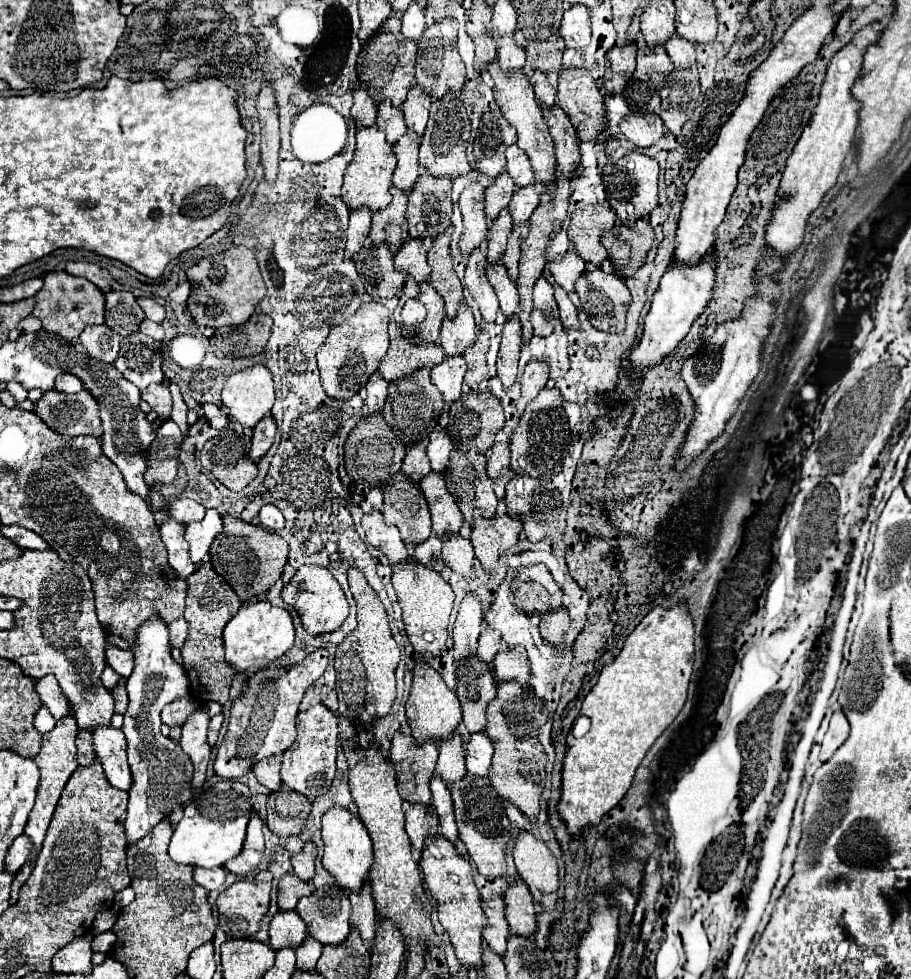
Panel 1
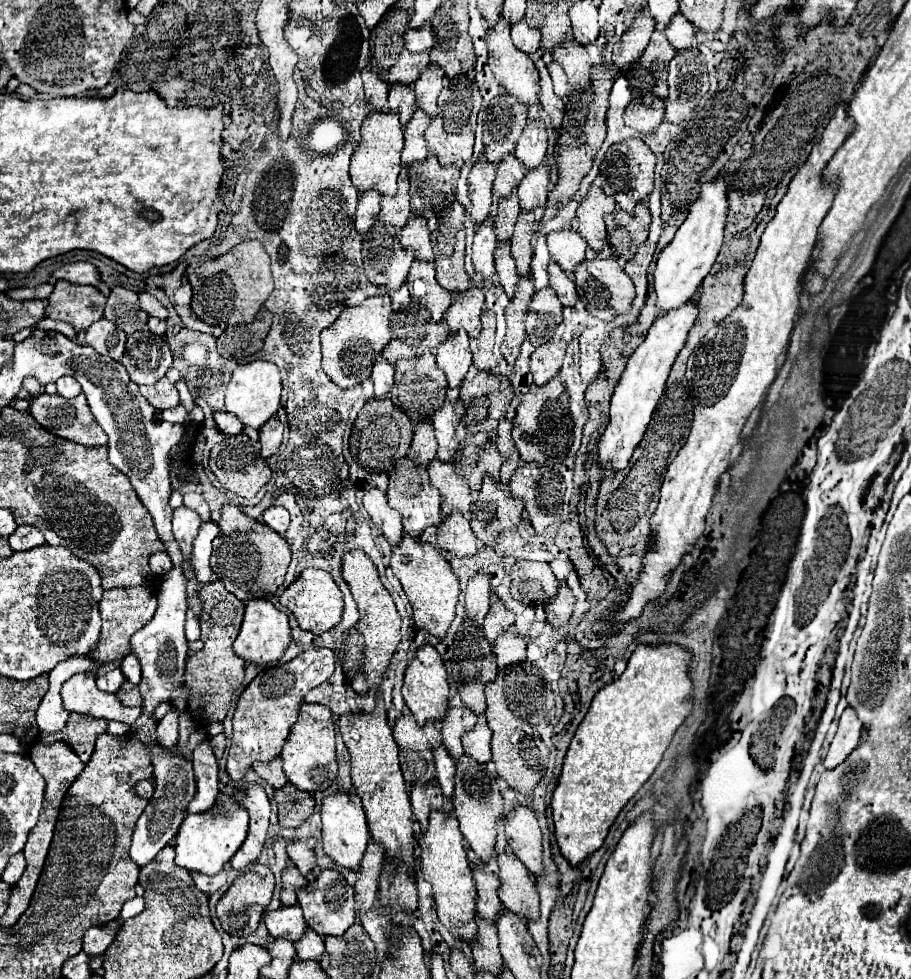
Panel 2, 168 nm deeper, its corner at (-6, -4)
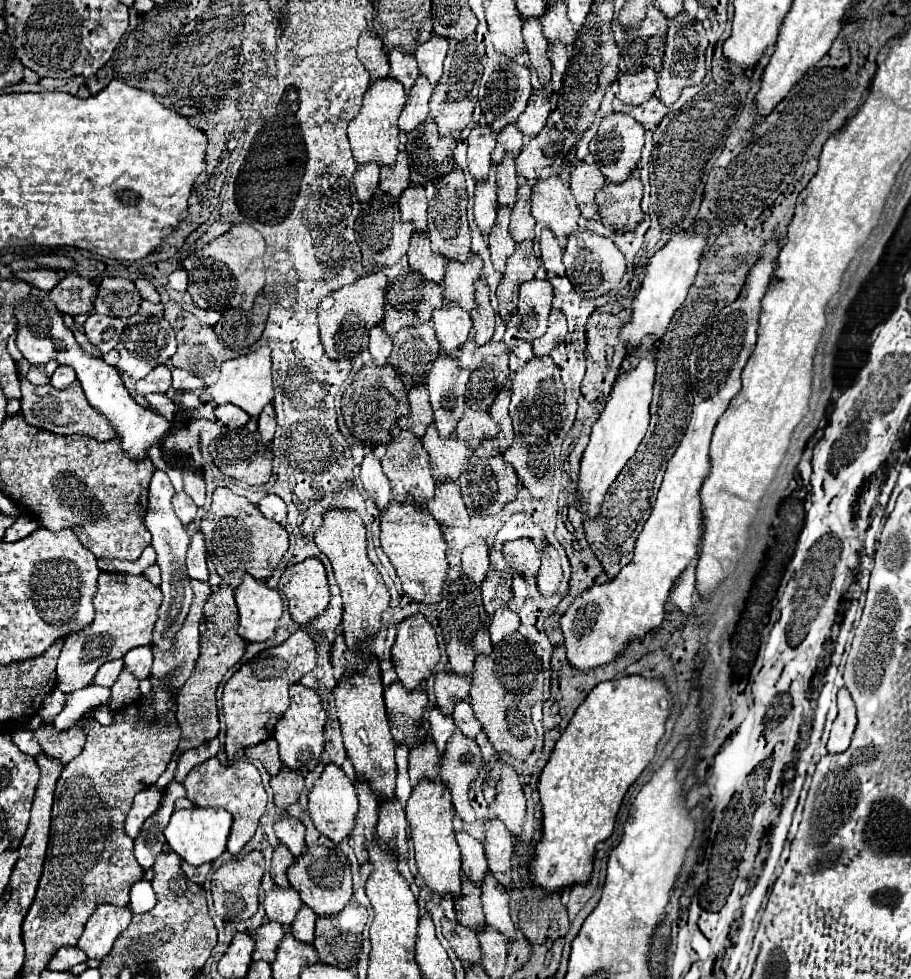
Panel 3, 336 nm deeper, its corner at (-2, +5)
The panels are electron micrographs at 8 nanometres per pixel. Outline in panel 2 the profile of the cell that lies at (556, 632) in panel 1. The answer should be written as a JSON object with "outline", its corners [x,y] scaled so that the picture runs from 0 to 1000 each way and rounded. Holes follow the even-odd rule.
{"outline":[[[613,594],[613,607],[604,613],[599,613],[597,621],[599,621],[599,632],[606,639],[618,639],[623,635],[629,626],[630,609],[626,605],[626,601],[621,599],[621,594]]]}

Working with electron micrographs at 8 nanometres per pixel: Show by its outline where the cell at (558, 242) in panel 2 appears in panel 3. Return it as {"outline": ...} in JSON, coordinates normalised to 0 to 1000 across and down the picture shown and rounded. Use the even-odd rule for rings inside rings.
{"outline":[[[602,181],[593,183],[584,195],[584,222],[588,228],[602,232],[617,244],[634,236],[637,216],[628,203],[626,191],[621,191],[613,181]]]}

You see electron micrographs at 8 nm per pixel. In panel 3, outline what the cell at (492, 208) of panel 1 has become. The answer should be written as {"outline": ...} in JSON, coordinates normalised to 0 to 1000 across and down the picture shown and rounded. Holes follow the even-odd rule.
{"outline":[[[566,128],[553,130],[553,134],[549,134],[549,138],[547,138],[547,146],[540,156],[540,164],[547,169],[555,156],[562,156],[564,160],[569,160],[573,154],[573,148],[575,148],[573,144],[575,144],[575,138],[571,138],[571,134],[566,134]]]}

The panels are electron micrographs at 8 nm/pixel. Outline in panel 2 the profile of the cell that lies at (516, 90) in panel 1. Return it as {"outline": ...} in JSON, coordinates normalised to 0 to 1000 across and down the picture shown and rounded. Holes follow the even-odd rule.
{"outline":[[[549,14],[549,20],[536,31],[533,35],[533,43],[536,43],[536,51],[538,51],[538,59],[536,59],[536,65],[544,78],[544,82],[558,92],[558,96],[566,98],[571,104],[575,106],[584,106],[588,100],[591,100],[591,72],[584,63],[584,59],[575,53],[571,53],[564,45],[562,45],[562,39],[560,39],[560,25],[553,22],[551,14]]]}

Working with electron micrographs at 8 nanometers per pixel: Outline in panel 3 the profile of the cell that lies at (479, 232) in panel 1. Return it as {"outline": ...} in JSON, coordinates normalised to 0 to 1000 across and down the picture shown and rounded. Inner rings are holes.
{"outline":[[[523,128],[514,138],[514,173],[523,187],[536,183],[538,158],[544,150],[544,138],[536,134],[536,128]]]}

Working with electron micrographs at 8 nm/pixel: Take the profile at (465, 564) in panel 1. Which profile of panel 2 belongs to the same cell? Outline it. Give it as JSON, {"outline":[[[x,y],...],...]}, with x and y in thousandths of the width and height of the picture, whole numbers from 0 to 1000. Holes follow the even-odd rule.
{"outline":[[[496,523],[481,535],[481,558],[503,568],[523,564],[523,547],[507,523]]]}

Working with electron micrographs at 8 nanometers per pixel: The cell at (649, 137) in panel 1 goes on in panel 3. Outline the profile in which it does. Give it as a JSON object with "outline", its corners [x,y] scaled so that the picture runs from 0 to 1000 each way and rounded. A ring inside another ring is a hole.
{"outline":[[[709,70],[705,75],[685,75],[678,79],[678,85],[678,101],[685,107],[705,107],[720,95],[720,75],[716,70]]]}

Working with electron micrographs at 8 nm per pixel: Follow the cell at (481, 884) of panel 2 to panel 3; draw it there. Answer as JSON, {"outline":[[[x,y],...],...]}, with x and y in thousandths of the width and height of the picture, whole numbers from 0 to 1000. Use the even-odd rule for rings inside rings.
{"outline":[[[503,851],[501,857],[503,857],[503,863],[507,867],[507,890],[509,890],[509,894],[516,900],[523,900],[527,904],[531,900],[531,894],[536,892],[529,861],[523,859],[520,855],[516,855],[514,851]]]}

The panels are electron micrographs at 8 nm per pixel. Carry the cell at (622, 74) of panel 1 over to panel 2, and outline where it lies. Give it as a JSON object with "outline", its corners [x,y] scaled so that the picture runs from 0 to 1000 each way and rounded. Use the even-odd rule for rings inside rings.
{"outline":[[[709,8],[698,12],[696,22],[692,25],[692,29],[685,33],[681,43],[674,45],[672,63],[683,74],[687,74],[698,63],[698,59],[707,53],[707,49],[714,43],[714,37],[716,37],[718,29],[720,29],[720,20],[716,20],[716,16]]]}

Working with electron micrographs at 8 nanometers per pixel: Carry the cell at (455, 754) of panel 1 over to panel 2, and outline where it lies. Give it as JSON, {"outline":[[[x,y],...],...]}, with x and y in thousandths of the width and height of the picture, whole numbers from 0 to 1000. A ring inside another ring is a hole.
{"outline":[[[494,721],[490,731],[487,731],[487,742],[485,742],[485,758],[494,766],[498,774],[507,774],[509,766],[505,760],[507,750],[523,740],[523,729],[514,725],[512,721]]]}

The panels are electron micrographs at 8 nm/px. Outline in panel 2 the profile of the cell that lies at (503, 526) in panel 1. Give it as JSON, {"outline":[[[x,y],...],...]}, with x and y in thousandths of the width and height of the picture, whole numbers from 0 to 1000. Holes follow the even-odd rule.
{"outline":[[[531,486],[525,509],[516,519],[516,535],[531,556],[540,556],[544,547],[573,531],[575,513],[560,507],[558,496]]]}

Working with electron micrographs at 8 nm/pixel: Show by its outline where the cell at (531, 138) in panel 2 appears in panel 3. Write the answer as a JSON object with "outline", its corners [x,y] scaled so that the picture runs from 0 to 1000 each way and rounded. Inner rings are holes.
{"outline":[[[597,91],[586,93],[584,101],[580,101],[577,113],[566,124],[566,130],[575,136],[575,140],[584,142],[586,138],[591,138],[597,132],[602,117],[604,117],[604,103],[602,103],[599,93]]]}

